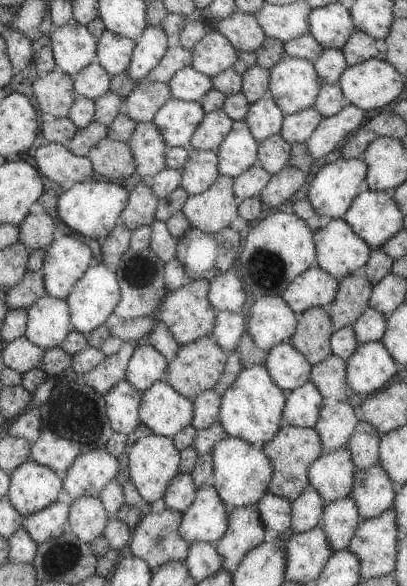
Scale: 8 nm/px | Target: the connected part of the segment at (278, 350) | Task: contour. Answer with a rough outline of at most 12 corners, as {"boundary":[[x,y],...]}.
{"boundary":[[286,341],[262,365],[272,384],[292,391],[311,365]]}

